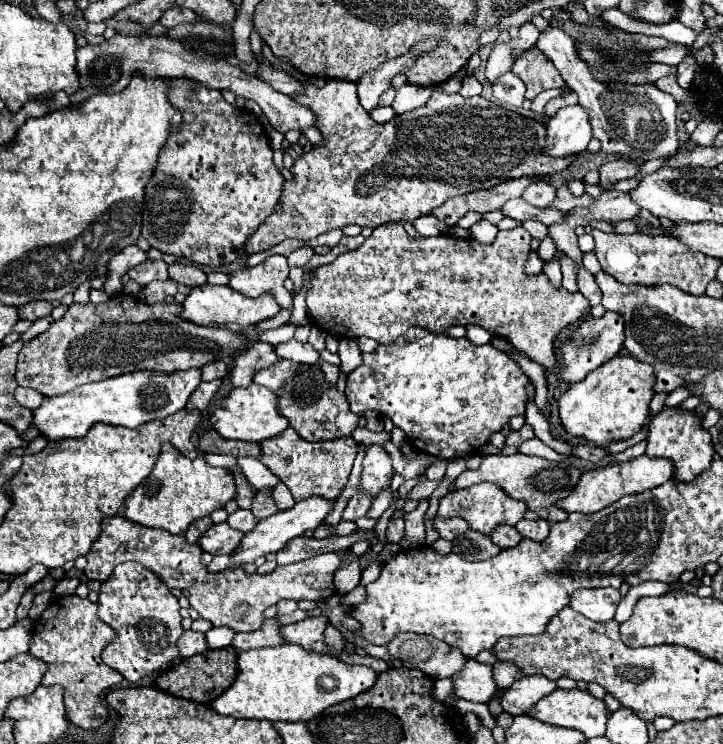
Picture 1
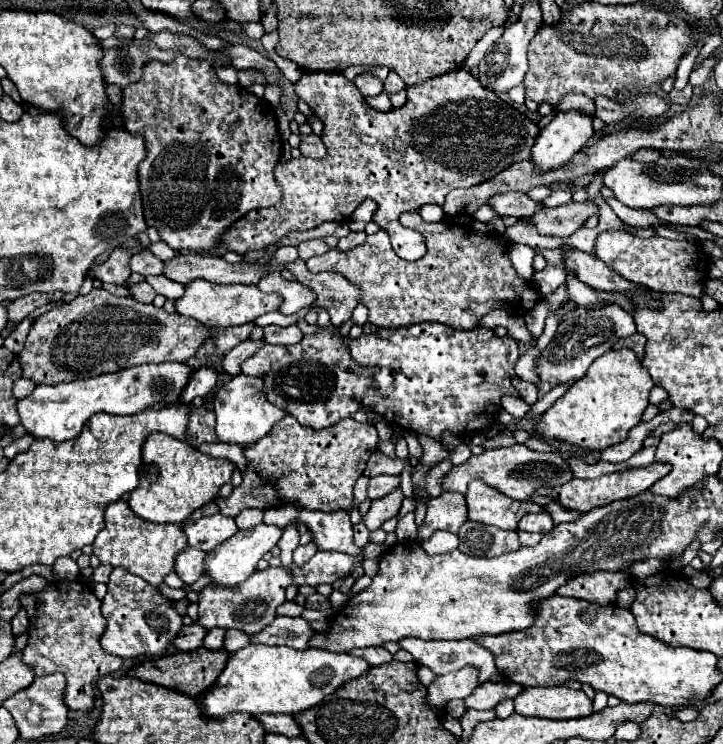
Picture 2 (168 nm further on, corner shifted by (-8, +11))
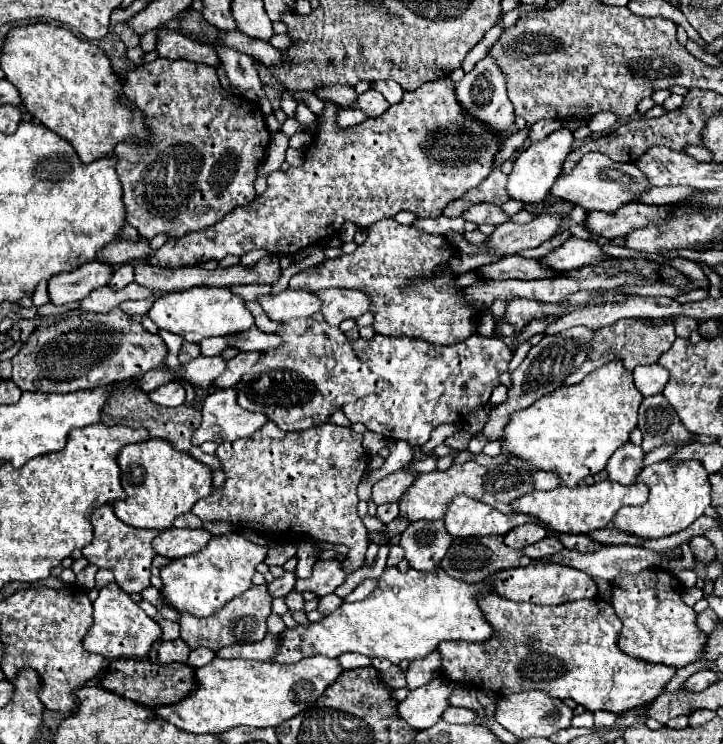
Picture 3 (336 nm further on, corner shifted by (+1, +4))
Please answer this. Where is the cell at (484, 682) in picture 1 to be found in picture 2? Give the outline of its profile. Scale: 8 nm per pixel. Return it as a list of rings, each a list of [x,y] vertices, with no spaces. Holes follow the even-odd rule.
[[[461,668],[457,672],[449,672],[443,676],[437,676],[429,686],[427,686],[427,696],[425,704],[429,708],[435,708],[437,712],[443,712],[445,706],[455,700],[455,698],[467,698],[473,690],[477,688],[475,672],[471,668]]]

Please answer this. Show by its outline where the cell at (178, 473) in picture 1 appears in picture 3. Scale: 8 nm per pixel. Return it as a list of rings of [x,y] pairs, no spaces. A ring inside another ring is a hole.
[[[148,439],[138,445],[126,445],[120,455],[120,481],[128,497],[114,501],[114,513],[120,521],[142,529],[170,529],[172,521],[188,513],[192,505],[212,493],[212,469],[196,461],[190,453],[176,451],[168,441]]]

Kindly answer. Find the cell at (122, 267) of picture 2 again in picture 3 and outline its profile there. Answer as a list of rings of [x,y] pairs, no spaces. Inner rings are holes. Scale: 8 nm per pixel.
[[[90,261],[70,273],[62,273],[62,275],[56,275],[54,279],[50,279],[50,283],[48,283],[50,299],[54,305],[80,301],[92,289],[108,285],[110,275],[112,275],[112,265],[100,263],[100,261]]]

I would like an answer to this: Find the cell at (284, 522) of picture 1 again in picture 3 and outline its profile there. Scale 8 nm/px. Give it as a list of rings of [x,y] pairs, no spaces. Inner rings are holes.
[[[240,533],[212,537],[208,547],[200,553],[172,559],[160,571],[160,577],[164,581],[162,597],[182,613],[188,611],[196,617],[208,617],[222,609],[226,601],[242,595],[246,589],[252,587],[252,575],[256,571],[256,565],[266,559],[266,553],[268,547],[256,545]]]

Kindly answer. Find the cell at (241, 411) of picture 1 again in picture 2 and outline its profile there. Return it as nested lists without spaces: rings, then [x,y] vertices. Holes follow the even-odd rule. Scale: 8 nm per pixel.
[[[239,374],[217,390],[217,394],[213,398],[213,410],[217,416],[215,434],[221,442],[237,442],[241,446],[253,444],[255,440],[263,438],[271,430],[271,426],[285,416],[285,412],[281,408],[267,402],[267,398],[263,396],[263,392],[259,392],[259,388],[263,388],[261,378],[251,378],[251,376]]]

